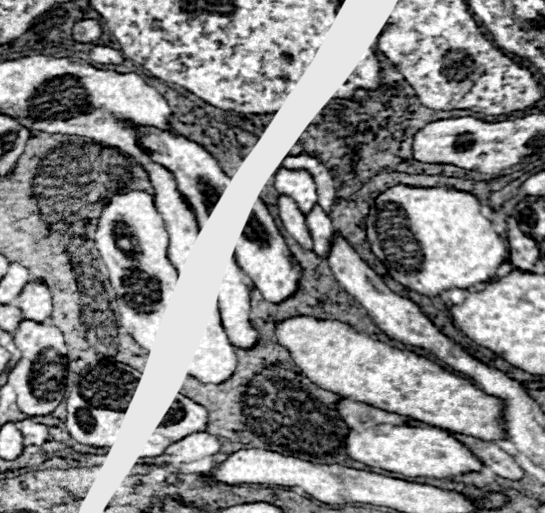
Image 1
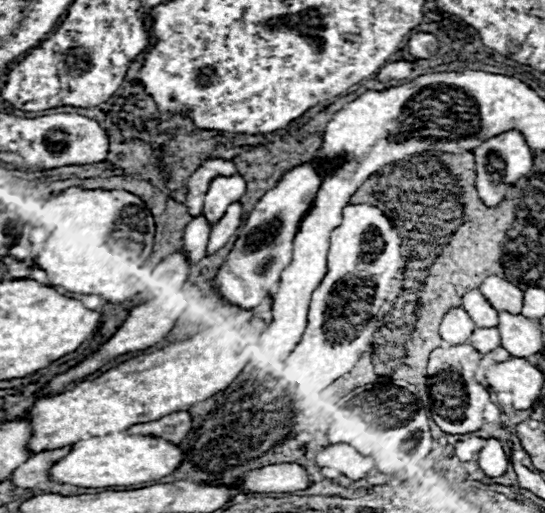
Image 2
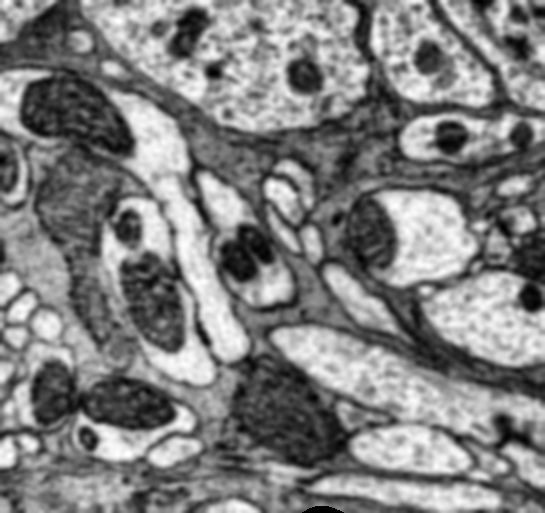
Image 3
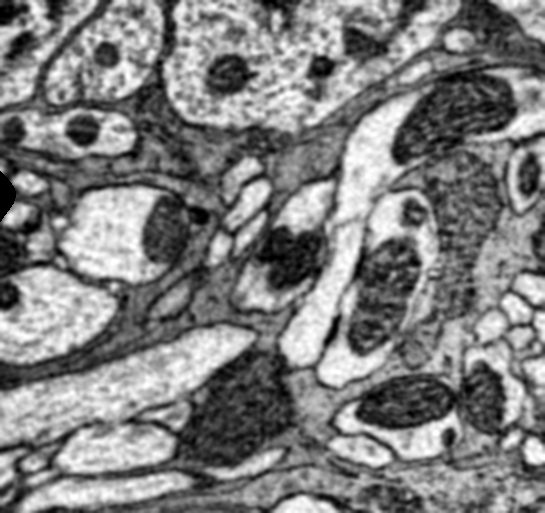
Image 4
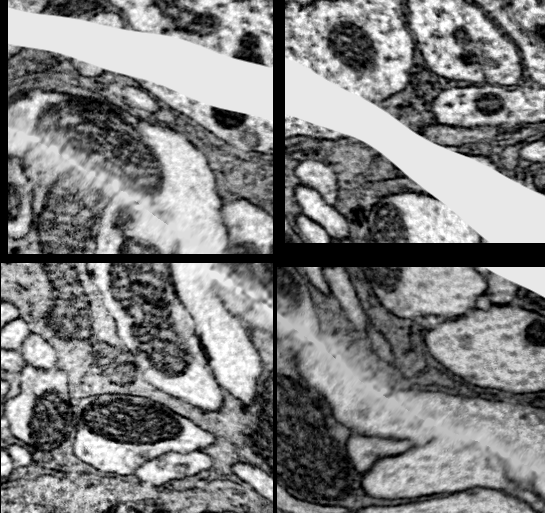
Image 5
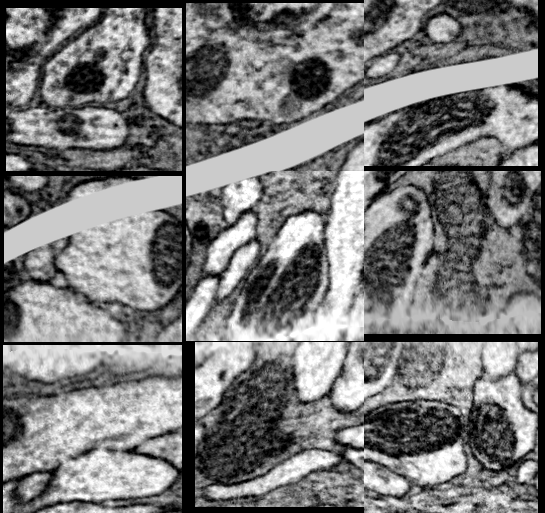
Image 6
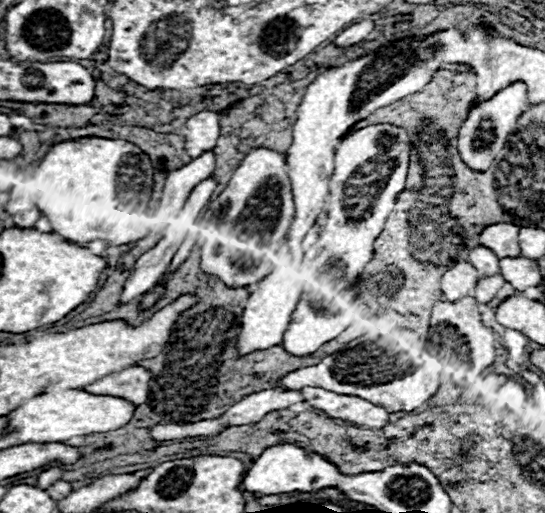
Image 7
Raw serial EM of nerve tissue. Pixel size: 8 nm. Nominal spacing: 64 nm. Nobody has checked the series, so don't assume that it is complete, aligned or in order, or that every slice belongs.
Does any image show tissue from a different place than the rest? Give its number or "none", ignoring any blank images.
none

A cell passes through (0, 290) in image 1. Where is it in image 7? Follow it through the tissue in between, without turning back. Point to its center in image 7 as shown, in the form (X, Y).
(487, 263)

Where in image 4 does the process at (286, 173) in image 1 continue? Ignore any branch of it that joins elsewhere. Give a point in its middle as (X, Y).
(253, 198)

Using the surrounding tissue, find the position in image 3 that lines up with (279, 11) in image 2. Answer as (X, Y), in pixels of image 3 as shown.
(226, 7)

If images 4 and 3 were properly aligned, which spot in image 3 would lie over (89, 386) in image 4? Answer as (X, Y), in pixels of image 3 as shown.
(447, 390)

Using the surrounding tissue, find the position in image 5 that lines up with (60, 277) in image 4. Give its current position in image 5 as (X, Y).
(484, 315)

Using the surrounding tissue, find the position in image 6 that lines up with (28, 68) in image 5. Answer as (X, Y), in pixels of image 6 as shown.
(502, 32)

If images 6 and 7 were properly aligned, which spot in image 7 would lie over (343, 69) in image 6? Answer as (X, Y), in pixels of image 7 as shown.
(311, 24)

